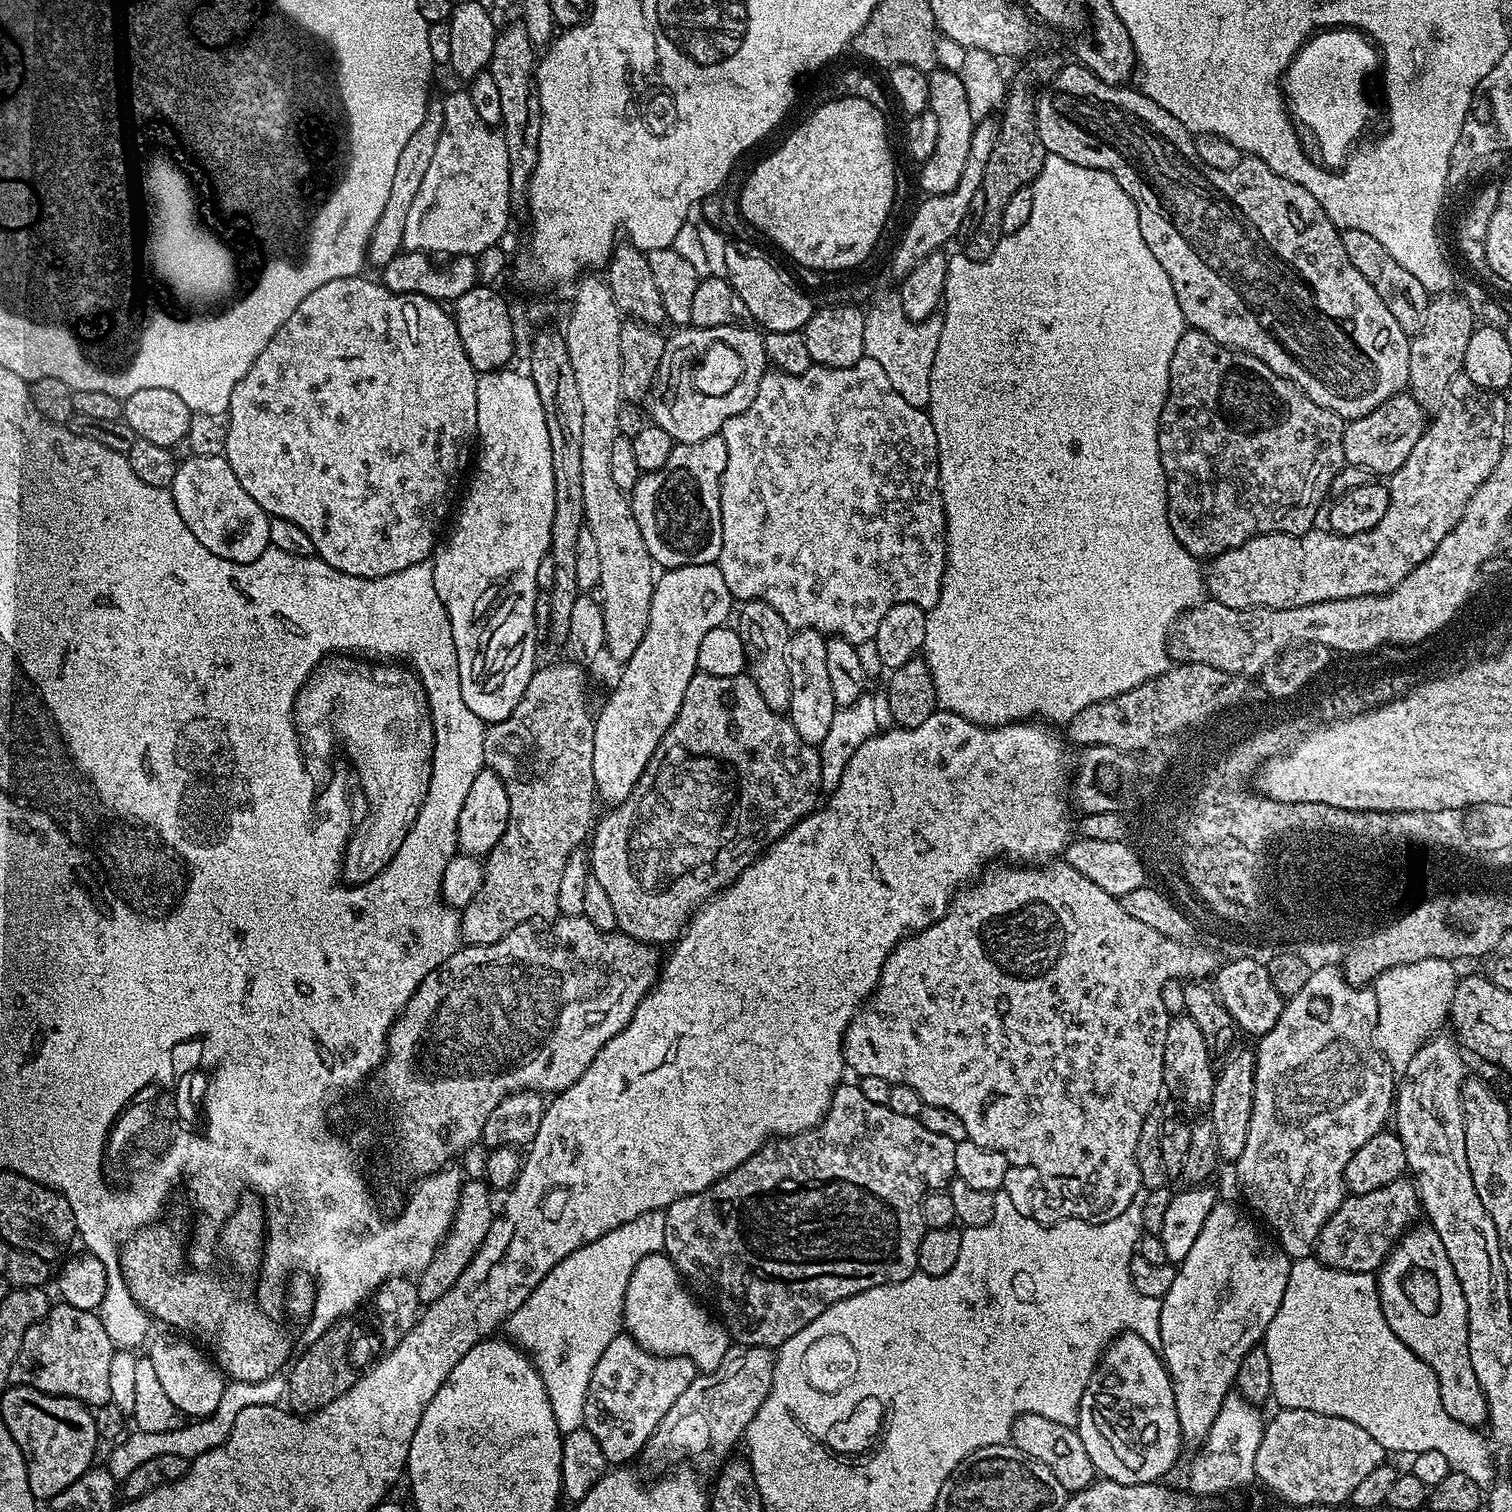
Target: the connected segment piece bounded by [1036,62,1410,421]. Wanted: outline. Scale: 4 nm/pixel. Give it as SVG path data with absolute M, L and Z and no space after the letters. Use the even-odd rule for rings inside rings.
M1075 62L1065 63L1064 68L1036 97L1036 129L1038 138L1042 138L1045 153L1058 158L1066 158L1066 162L1074 162L1076 168L1108 172L1116 179L1118 186L1134 202L1138 209L1138 226L1140 240L1146 242L1148 255L1153 260L1162 262L1162 270L1170 278L1170 286L1174 286L1174 294L1178 298L1178 306L1184 315L1184 323L1189 329L1204 332L1219 344L1235 348L1237 352L1248 352L1254 358L1266 362L1274 374L1294 382L1318 406L1329 408L1345 421L1356 420L1360 416L1370 414L1382 402L1405 391L1410 370L1410 336L1409 333L1394 322L1394 314L1386 310L1386 302L1378 298L1374 286L1358 274L1354 262L1346 254L1346 246L1342 246L1341 229L1336 227L1330 218L1326 218L1326 210L1318 206L1318 198L1310 194L1310 190L1302 190L1298 182L1290 182L1290 178L1282 178L1266 166L1257 156L1245 155L1230 170L1214 170L1202 162L1196 153L1193 133L1189 132L1174 114L1170 114L1158 102L1132 86L1107 84L1097 78L1090 70Z

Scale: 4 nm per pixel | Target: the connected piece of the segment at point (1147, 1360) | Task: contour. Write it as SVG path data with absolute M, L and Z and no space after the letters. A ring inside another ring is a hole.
M1124 1332L1104 1350L1092 1381L1082 1394L1075 1430L1090 1454L1097 1473L1105 1480L1123 1484L1155 1484L1165 1479L1164 1475L1176 1464L1182 1441L1178 1426L1178 1410L1174 1406L1172 1379L1164 1367L1161 1353L1153 1345L1133 1332Z

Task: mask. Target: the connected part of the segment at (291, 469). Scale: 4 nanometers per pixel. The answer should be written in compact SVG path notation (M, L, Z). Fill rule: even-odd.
M357 274L334 278L334 282L326 282L318 286L318 290L306 294L306 298L298 302L294 314L290 314L270 342L266 342L262 354L254 358L250 370L246 370L230 394L223 457L230 462L230 470L234 470L238 482L242 482L242 490L246 490L269 517L286 518L286 522L299 526L310 537L310 542L314 542L319 559L351 576L373 580L386 574L398 574L398 570L406 570L406 566L423 564L433 555L438 544L436 531L447 518L448 507L452 504L452 487L456 484L456 471L464 460L464 447L477 439L478 373L470 358L466 358L466 350L462 350L455 319L449 313L447 316L437 301L418 294L391 292L383 283L376 281L375 284L362 277Z

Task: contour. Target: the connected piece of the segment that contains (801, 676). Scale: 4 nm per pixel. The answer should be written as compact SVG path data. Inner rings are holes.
M801 628L793 631L788 637L786 666L790 674L790 706L787 717L792 721L794 730L802 742L819 746L829 733L838 705L834 702L834 690L830 687L830 674L826 667L825 633L813 628Z

